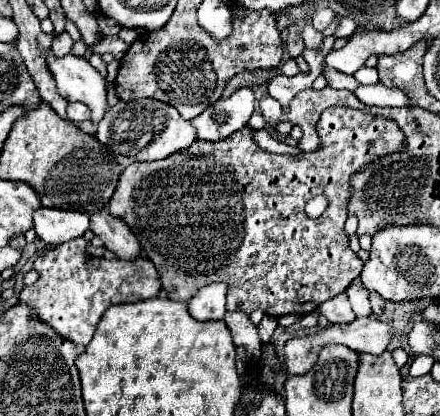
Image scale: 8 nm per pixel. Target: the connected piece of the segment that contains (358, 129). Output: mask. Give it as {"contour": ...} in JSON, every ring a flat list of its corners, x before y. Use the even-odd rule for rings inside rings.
{"contour":[[349,107,325,109,315,129,321,147,309,153,269,153,255,143,253,129,243,127,221,141,207,143,197,139,191,147,161,161,135,161,121,173,115,193,109,199,109,211,111,215,125,219,131,227,145,257,157,267,169,299,187,303,201,287,223,281,229,285,227,311,253,313,261,309,271,317,281,317,287,313,309,315,325,299,331,299,349,287,363,269,361,259,349,249,349,239,343,231,349,179,359,167,375,157,401,149,403,133,389,119,373,117],[317,195,331,201,321,217,309,219,305,205]]}

